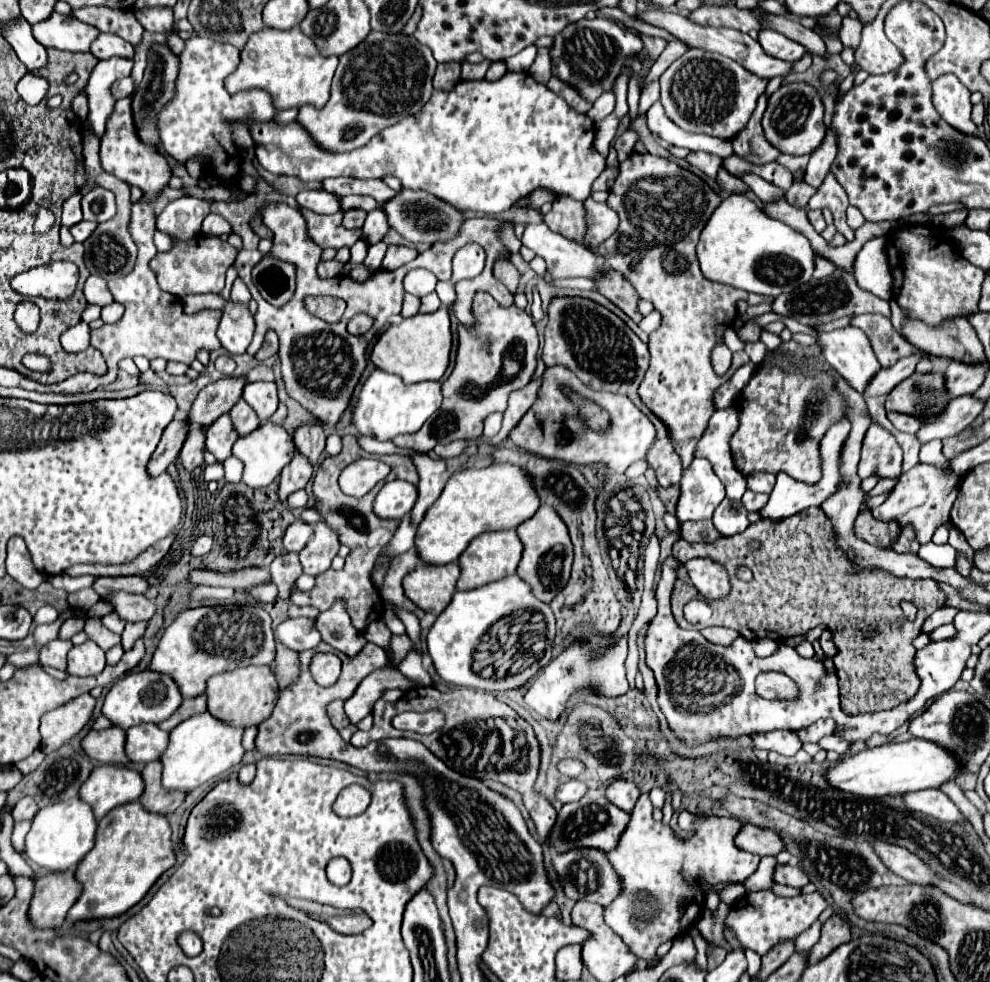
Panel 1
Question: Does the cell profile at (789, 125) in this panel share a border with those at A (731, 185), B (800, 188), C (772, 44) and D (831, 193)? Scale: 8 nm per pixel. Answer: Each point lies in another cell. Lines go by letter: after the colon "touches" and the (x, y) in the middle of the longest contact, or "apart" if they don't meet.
A: apart
B: apart
C: apart
D: apart

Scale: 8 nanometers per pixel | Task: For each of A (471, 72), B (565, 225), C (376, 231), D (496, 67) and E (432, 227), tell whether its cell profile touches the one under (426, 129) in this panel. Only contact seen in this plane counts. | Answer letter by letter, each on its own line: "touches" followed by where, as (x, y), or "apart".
A: touches (473, 80)
B: touches (571, 197)
C: apart
D: touches (497, 78)
E: touches (435, 195)

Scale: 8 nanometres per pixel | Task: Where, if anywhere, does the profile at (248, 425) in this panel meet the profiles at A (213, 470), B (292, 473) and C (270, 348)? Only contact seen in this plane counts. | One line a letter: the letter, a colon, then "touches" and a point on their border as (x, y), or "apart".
A: apart
B: apart
C: apart

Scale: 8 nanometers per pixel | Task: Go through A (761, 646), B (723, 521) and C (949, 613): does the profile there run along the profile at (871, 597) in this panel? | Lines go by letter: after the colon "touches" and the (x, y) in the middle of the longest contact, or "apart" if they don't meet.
A: touches (767, 636)
B: touches (736, 534)
C: touches (927, 617)

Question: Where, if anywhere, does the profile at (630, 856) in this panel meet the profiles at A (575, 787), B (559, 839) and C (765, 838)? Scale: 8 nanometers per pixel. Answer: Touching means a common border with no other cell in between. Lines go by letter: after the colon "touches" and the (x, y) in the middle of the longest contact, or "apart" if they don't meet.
A: apart
B: touches (620, 834)
C: touches (743, 848)

